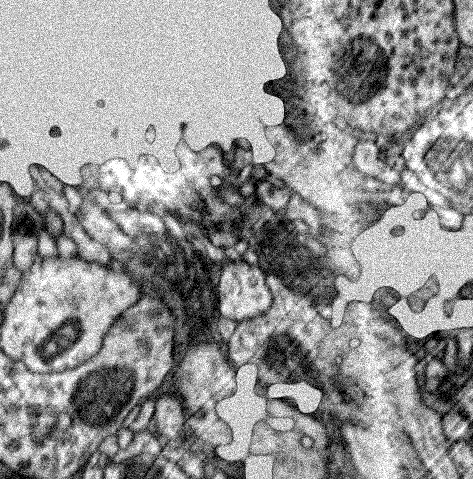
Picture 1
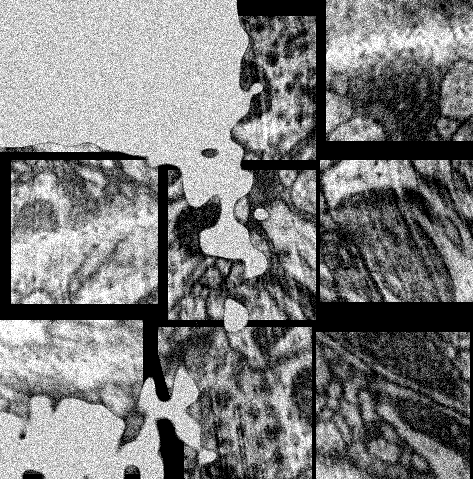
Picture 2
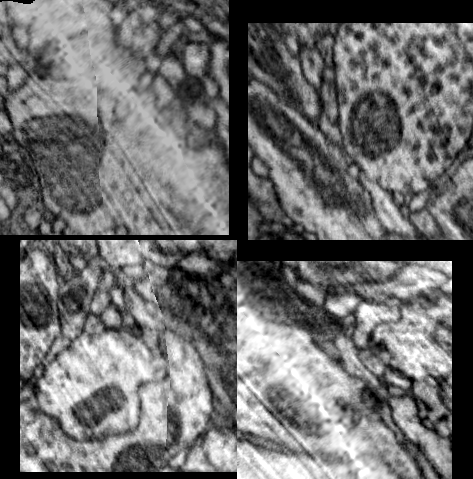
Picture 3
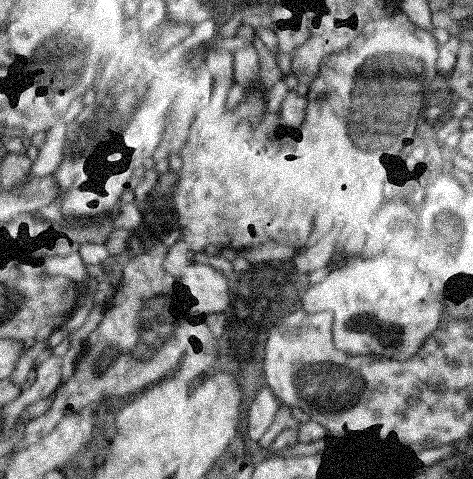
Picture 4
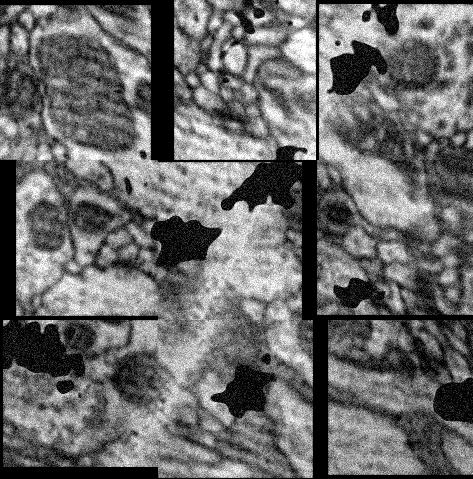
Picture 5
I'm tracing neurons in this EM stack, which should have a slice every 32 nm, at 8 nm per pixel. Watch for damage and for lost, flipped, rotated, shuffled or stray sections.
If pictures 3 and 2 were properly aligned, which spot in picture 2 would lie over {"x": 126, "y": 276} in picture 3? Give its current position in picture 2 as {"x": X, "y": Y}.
{"x": 153, "y": 193}

